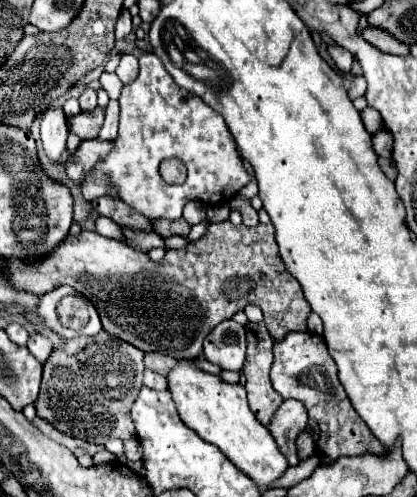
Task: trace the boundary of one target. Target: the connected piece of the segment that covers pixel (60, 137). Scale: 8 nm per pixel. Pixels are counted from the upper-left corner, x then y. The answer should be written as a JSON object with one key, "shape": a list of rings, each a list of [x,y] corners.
{"shape":[[[48,108],[42,114],[40,136],[48,158],[58,162],[62,152],[66,150],[66,136],[68,136],[68,122],[62,108]]]}

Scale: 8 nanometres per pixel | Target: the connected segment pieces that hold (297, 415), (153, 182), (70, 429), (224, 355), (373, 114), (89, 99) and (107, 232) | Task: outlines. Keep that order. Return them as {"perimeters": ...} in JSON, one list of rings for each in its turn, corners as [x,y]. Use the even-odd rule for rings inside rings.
{"perimeters":[[[[284,400],[268,424],[270,434],[274,436],[278,448],[282,448],[282,454],[286,456],[290,466],[298,464],[296,436],[300,430],[306,428],[306,422],[308,422],[306,408],[296,400]]],[[[152,52],[140,56],[140,74],[132,84],[126,84],[120,96],[120,128],[114,140],[114,148],[98,162],[90,172],[82,176],[82,194],[88,202],[94,198],[106,196],[108,188],[114,186],[118,198],[132,206],[136,212],[144,214],[150,220],[166,218],[178,220],[182,216],[182,208],[190,200],[200,200],[204,204],[220,204],[228,202],[240,188],[250,182],[248,172],[242,166],[242,158],[234,146],[234,140],[222,120],[210,106],[206,106],[196,94],[182,90],[164,68],[162,60]],[[164,158],[180,158],[188,168],[188,178],[184,184],[166,184],[158,172],[158,166]]],[[[100,330],[96,336],[78,336],[70,340],[62,340],[60,346],[54,346],[50,358],[44,364],[42,388],[36,400],[36,416],[50,422],[56,430],[66,432],[66,436],[80,438],[94,444],[106,444],[112,438],[132,440],[136,438],[136,428],[130,418],[130,408],[138,398],[142,388],[142,374],[144,374],[144,352],[118,340],[116,336]]],[[[234,320],[220,322],[204,340],[204,358],[222,370],[242,370],[246,356],[244,326]]],[[[364,108],[362,110],[362,120],[366,130],[373,135],[376,130],[382,129],[382,116],[374,108]]],[[[86,88],[84,94],[80,96],[80,106],[82,106],[82,110],[94,110],[98,106],[98,102],[96,102],[96,90]]],[[[98,218],[98,220],[96,220],[96,230],[98,230],[102,236],[106,236],[106,238],[114,238],[114,240],[120,240],[120,242],[128,244],[128,240],[126,240],[126,236],[122,234],[120,226],[114,224],[114,222],[108,220],[108,218]]]]}

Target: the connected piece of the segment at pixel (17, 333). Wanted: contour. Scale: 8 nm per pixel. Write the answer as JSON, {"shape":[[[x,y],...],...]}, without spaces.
{"shape":[[[10,324],[8,328],[6,328],[6,334],[8,334],[8,338],[14,342],[14,344],[26,344],[28,342],[28,332],[22,328],[22,326],[16,326],[16,324]]]}

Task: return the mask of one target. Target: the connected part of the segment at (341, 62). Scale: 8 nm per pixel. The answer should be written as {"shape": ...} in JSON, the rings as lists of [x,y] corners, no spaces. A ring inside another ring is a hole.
{"shape":[[[332,44],[332,46],[328,46],[328,54],[332,56],[332,60],[336,62],[336,66],[338,66],[340,70],[350,72],[354,58],[352,58],[352,54],[350,54],[346,48],[342,48],[342,46],[338,46],[338,44]]]}

